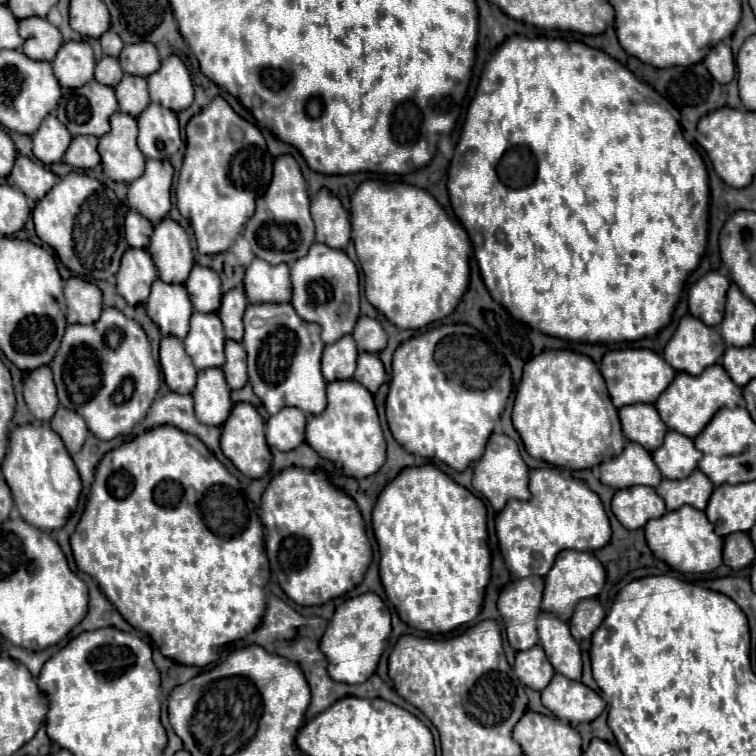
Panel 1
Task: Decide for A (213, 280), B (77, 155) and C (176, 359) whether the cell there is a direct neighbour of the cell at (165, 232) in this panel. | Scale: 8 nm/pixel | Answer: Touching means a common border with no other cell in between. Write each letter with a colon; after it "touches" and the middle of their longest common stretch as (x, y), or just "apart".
A: touches (189, 273)
B: apart
C: apart

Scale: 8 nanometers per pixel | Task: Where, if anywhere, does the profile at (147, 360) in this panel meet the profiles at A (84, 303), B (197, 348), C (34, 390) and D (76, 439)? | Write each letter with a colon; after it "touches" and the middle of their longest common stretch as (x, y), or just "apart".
A: touches (89, 323)
B: apart
C: touches (55, 384)
D: touches (79, 414)

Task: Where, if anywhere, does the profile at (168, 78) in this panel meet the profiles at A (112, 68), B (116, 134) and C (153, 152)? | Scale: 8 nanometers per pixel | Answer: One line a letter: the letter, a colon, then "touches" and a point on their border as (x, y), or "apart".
A: apart
B: apart
C: touches (163, 107)

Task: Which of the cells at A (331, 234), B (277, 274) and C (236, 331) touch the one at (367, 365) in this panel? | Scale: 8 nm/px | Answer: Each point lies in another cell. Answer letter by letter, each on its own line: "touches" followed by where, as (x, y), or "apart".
A: apart
B: apart
C: apart

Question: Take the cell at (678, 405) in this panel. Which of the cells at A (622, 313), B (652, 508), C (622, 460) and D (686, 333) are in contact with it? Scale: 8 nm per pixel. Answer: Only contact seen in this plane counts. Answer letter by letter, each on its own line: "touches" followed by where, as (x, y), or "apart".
A: apart
B: apart
C: apart
D: touches (700, 372)

